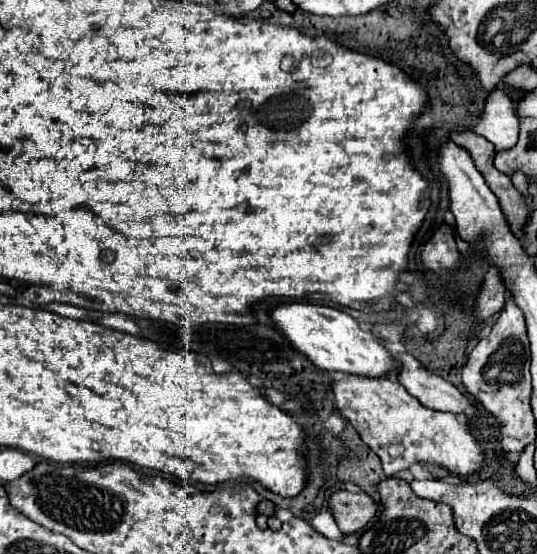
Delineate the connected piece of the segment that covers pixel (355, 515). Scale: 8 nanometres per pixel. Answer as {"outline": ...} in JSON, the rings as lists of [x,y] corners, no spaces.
{"outline":[[[340,490],[330,498],[332,516],[342,534],[352,534],[362,530],[376,516],[376,502],[366,492],[348,492]]]}

